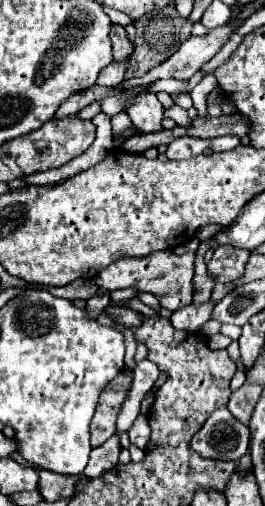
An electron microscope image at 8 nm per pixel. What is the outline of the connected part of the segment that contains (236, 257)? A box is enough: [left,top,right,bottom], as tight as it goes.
[207,246,249,284]

